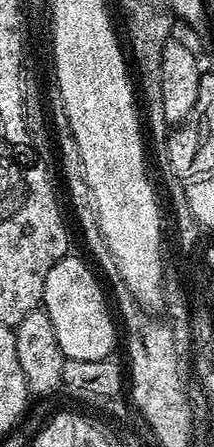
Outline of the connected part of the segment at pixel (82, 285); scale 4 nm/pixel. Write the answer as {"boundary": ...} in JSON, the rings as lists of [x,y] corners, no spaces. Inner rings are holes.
{"boundary":[[[67,253],[52,269],[48,269],[48,278],[44,281],[44,293],[41,306],[56,329],[56,341],[67,359],[76,361],[100,361],[109,359],[114,351],[114,319],[110,316],[110,307],[106,304],[106,295],[94,276],[94,271],[74,253]]]}

